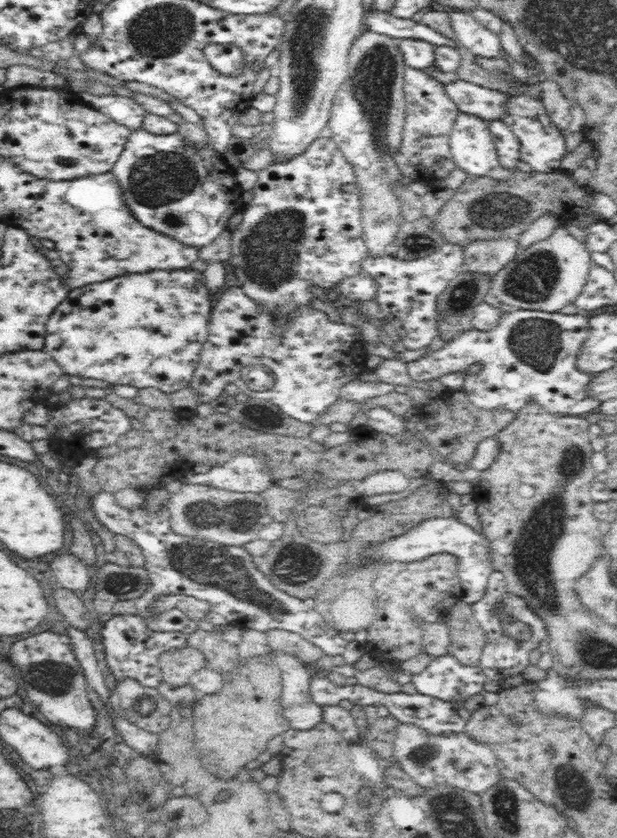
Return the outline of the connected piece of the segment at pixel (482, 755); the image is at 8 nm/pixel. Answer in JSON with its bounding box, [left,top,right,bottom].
[392,722,501,794]

